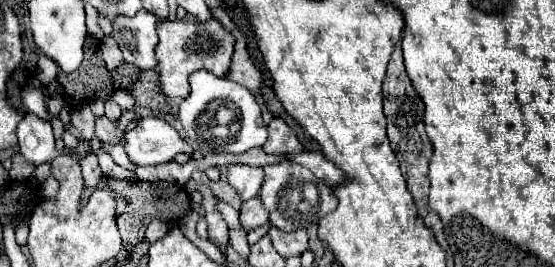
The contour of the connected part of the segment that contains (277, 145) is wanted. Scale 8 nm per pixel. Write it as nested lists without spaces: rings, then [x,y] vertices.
[[[271,119],[269,123],[269,139],[263,145],[265,153],[301,153],[305,147],[299,143],[297,135],[289,129],[283,119]]]

